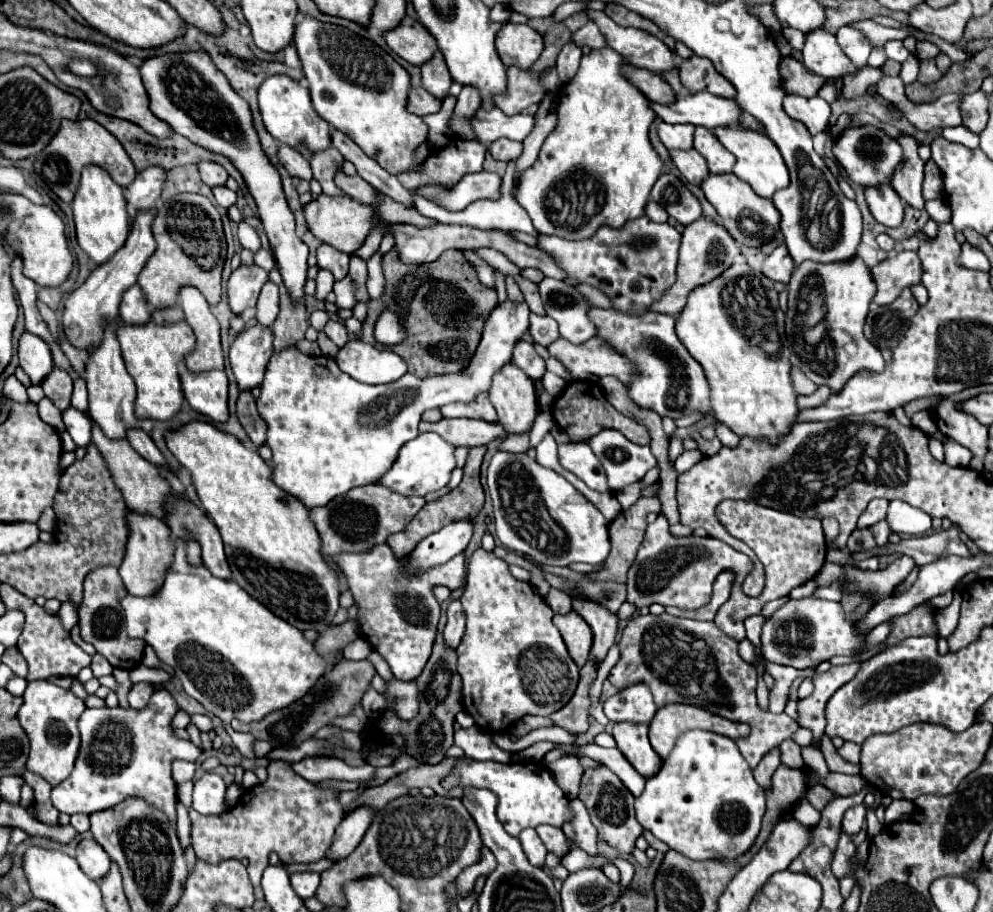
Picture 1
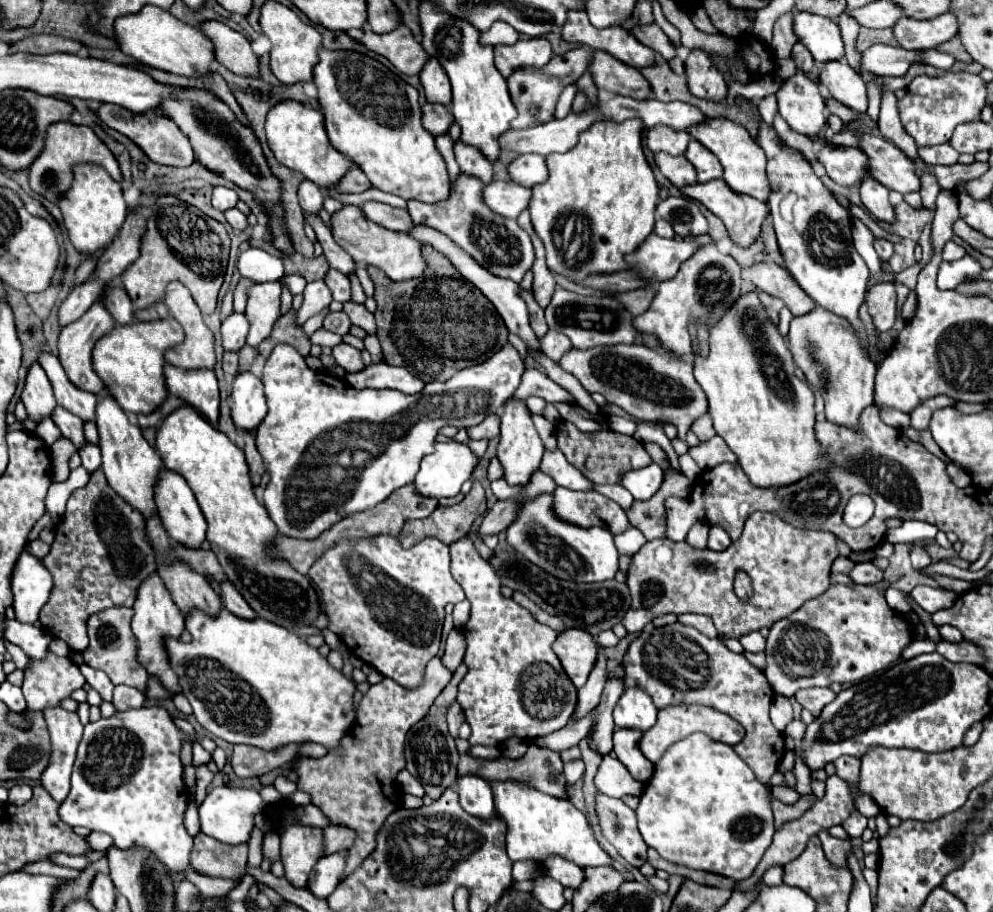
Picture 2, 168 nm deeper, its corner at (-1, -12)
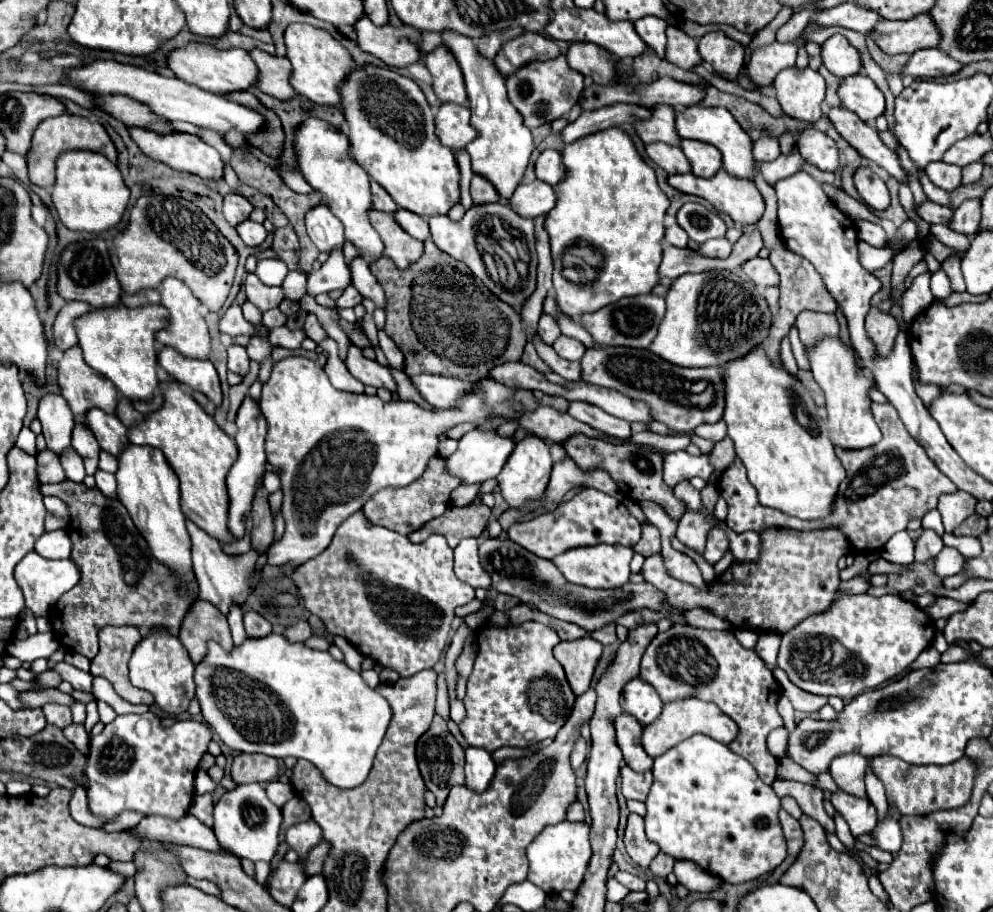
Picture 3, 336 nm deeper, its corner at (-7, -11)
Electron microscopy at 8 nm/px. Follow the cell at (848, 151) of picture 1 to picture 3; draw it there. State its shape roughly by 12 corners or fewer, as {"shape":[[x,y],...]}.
{"shape":[[816,128],[798,132],[804,162],[838,170],[836,142]]}

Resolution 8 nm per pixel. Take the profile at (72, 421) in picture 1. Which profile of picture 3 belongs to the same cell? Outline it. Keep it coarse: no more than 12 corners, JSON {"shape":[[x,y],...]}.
{"shape":[[98,470],[94,474],[96,488],[110,498],[118,500],[116,476]]}

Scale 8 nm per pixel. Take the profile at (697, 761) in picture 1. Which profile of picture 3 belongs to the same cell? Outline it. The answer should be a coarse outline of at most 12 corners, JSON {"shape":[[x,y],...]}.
{"shape":[[696,734],[656,758],[646,834],[730,884],[784,862],[780,798]]}

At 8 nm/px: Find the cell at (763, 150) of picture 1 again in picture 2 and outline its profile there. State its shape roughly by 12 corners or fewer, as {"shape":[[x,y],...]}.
{"shape":[[708,119],[690,133],[738,193],[768,201],[766,153],[742,125]]}

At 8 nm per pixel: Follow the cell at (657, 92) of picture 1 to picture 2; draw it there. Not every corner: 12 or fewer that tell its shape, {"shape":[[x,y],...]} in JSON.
{"shape":[[594,51],[590,65],[598,89],[650,99],[644,75]]}

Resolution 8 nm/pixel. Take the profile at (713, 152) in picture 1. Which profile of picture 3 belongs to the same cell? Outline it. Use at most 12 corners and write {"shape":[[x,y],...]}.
{"shape":[[680,140],[692,174],[710,178],[722,166],[720,150]]}

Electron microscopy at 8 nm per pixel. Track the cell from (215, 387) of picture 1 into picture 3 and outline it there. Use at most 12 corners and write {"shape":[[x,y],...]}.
{"shape":[[158,350],[158,364],[184,386],[222,404],[210,360]]}

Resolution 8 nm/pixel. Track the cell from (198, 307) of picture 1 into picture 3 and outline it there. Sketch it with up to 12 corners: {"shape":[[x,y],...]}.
{"shape":[[174,276],[160,284],[168,324],[156,342],[188,358],[208,358],[200,302]]}

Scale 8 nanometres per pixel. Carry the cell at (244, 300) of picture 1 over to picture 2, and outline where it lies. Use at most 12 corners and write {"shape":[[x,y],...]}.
{"shape":[[232,311],[222,323],[222,345],[242,349],[250,323]]}

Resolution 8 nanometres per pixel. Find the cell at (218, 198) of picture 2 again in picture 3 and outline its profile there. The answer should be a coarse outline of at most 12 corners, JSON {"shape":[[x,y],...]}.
{"shape":[[240,194],[224,196],[230,226],[248,220],[254,206]]}

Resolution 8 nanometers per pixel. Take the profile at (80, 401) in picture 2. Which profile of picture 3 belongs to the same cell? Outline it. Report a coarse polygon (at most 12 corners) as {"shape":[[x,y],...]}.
{"shape":[[88,412],[100,448],[116,458],[130,444],[116,416]]}

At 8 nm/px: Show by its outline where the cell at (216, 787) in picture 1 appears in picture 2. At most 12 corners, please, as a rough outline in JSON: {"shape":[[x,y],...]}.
{"shape":[[214,787],[198,807],[200,831],[246,843],[258,791]]}

